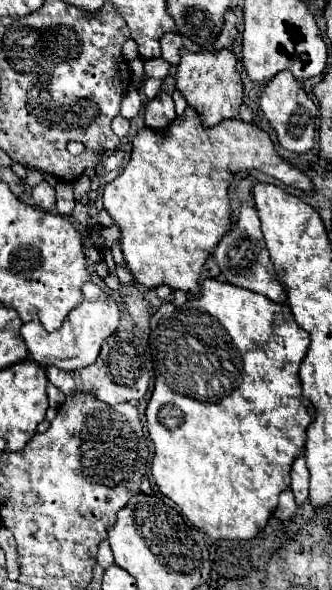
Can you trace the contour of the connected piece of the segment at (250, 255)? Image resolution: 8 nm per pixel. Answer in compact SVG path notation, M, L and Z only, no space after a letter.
M243 178L237 186L237 198L241 202L239 206L239 216L235 220L235 224L231 226L231 230L221 238L221 242L217 244L213 258L217 262L217 266L221 268L221 280L253 290L257 294L267 296L273 302L285 302L285 290L283 286L273 280L275 272L273 272L273 264L269 260L269 252L265 248L265 240L261 234L261 222L257 216L257 210L253 206L253 198L251 198L251 186L253 186L253 178Z

